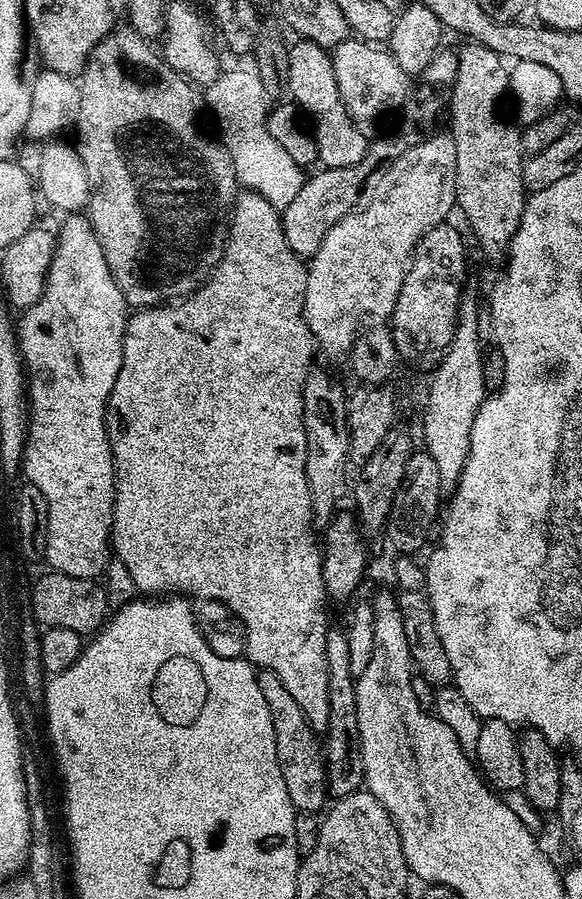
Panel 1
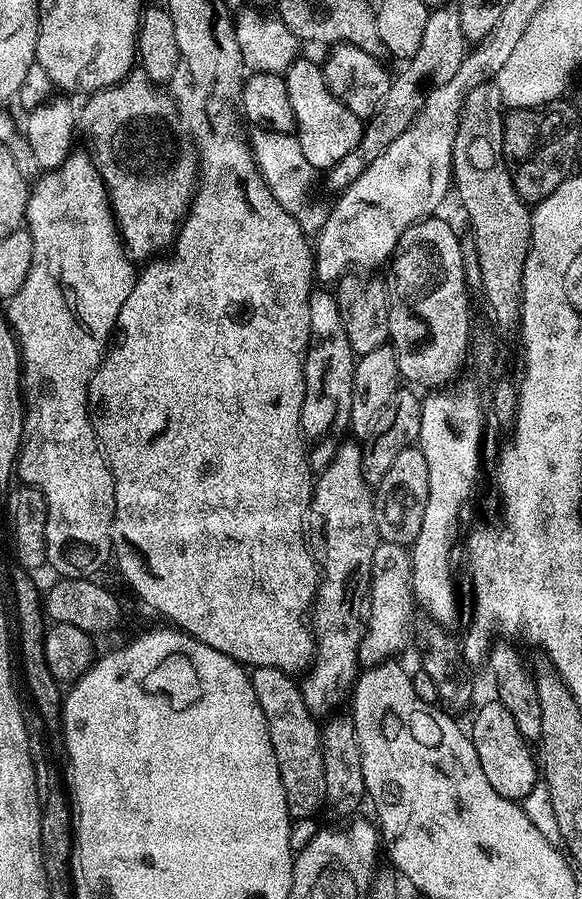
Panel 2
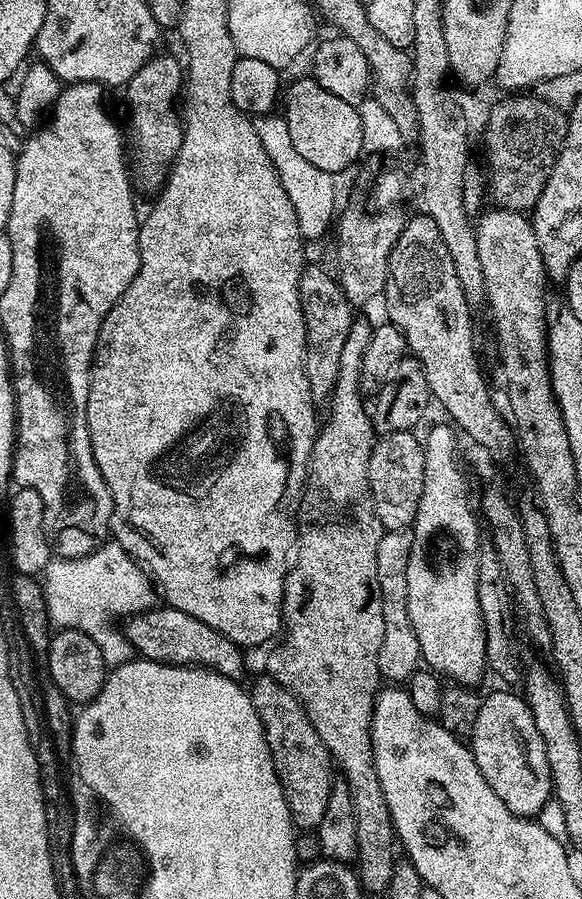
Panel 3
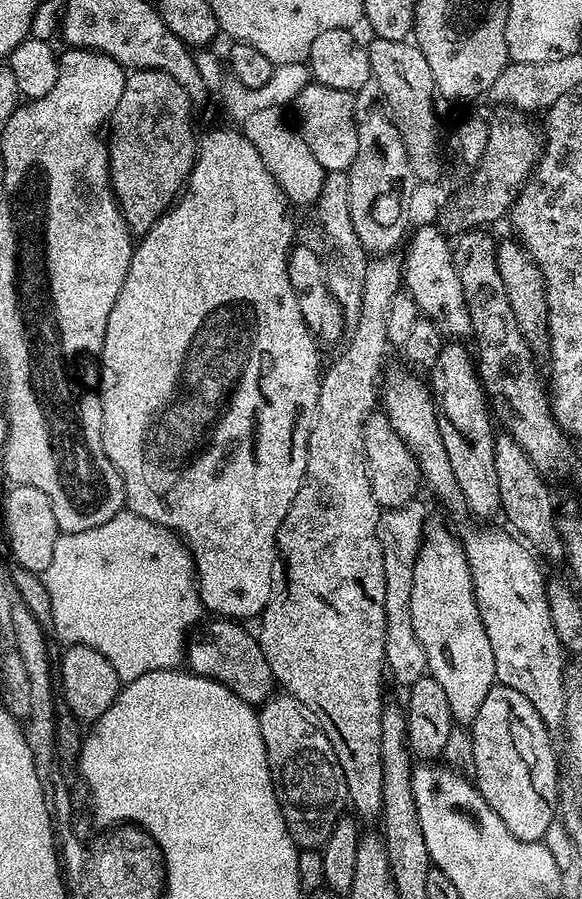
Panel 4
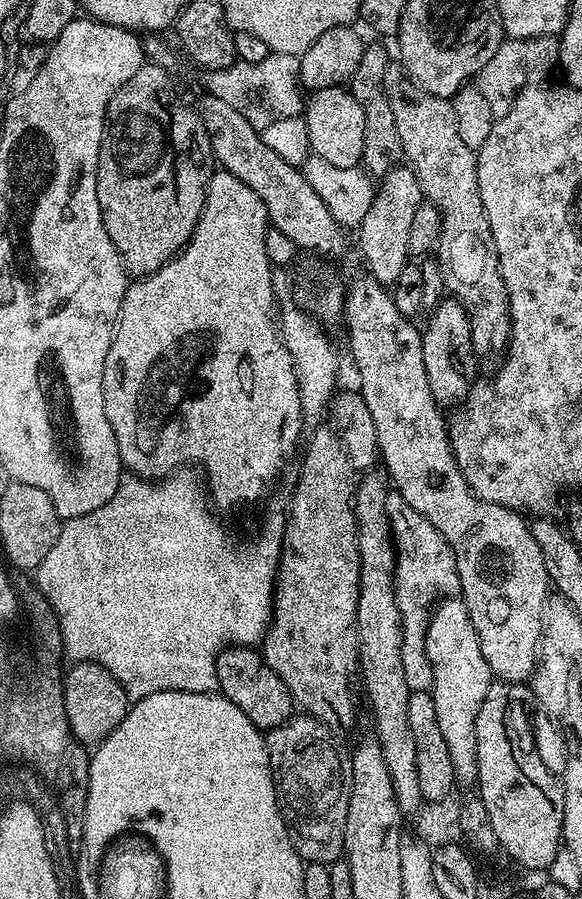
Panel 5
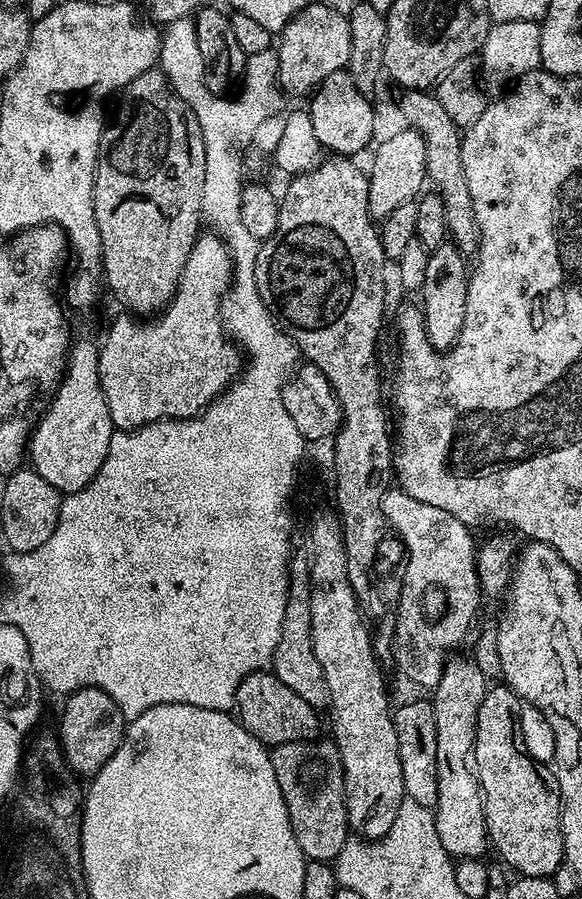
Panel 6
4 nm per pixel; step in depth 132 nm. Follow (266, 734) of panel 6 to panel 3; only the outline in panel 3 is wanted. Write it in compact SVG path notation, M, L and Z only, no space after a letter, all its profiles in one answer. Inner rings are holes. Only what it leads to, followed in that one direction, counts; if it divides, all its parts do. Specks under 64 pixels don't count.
M153 606L147 612L137 612L123 621L122 631L145 660L177 666L203 666L234 681L239 681L244 672L245 649L230 642L230 638L218 630L206 626L206 622L198 622L198 618L177 608Z

